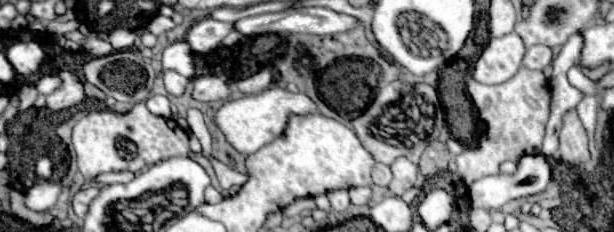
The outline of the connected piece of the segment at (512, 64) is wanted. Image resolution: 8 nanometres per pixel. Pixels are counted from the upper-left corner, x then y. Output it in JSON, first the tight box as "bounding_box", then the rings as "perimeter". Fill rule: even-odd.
{"bounding_box":[472,32,524,84],"perimeter":[[[516,32],[502,38],[490,38],[474,66],[472,76],[482,84],[502,84],[522,66],[524,50],[524,42]]]}

